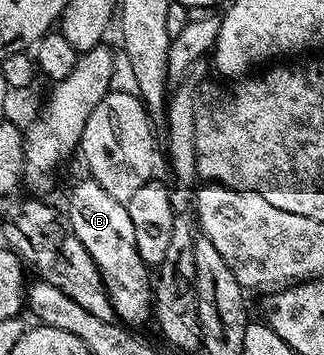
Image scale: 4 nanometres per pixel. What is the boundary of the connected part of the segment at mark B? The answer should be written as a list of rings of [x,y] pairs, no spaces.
[[[85,179],[73,187],[66,216],[74,235],[82,239],[82,247],[90,251],[102,275],[113,314],[128,327],[142,324],[147,317],[149,320],[154,313],[154,281],[149,266],[145,265],[142,255],[138,255],[134,223],[130,220],[127,204],[102,191],[98,182]]]

